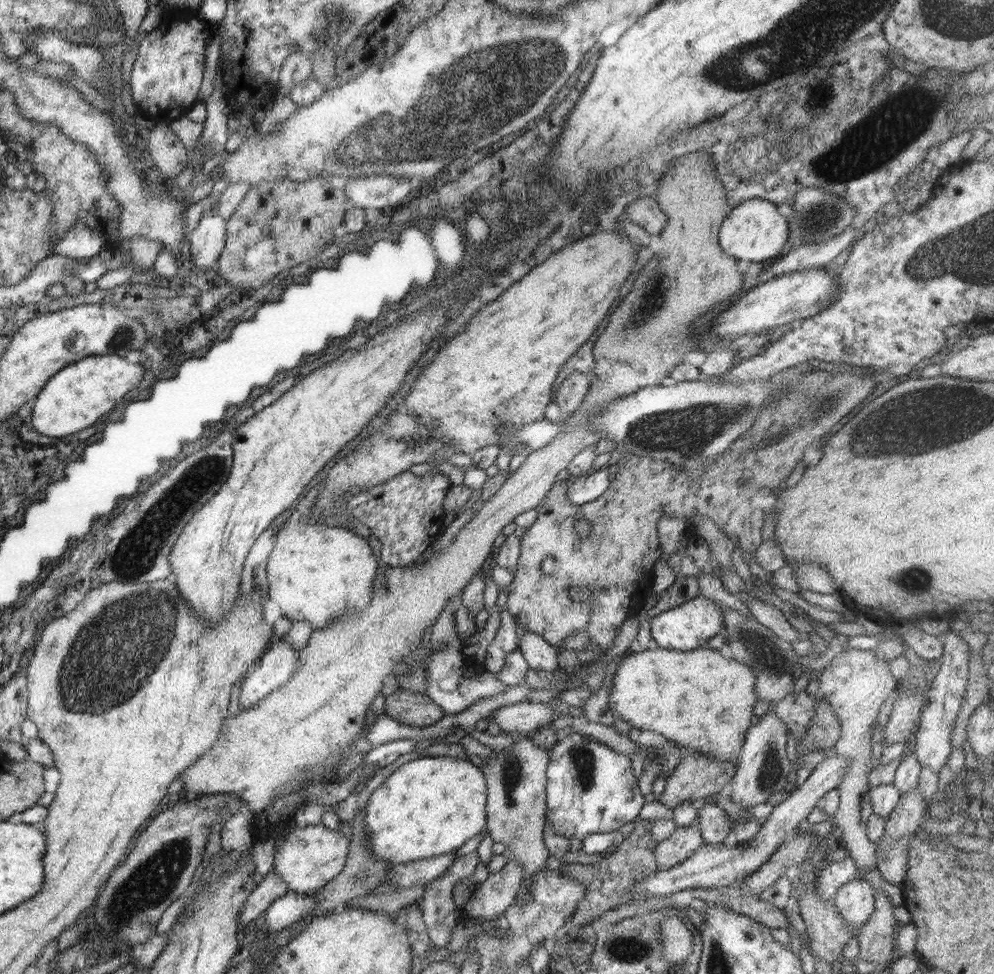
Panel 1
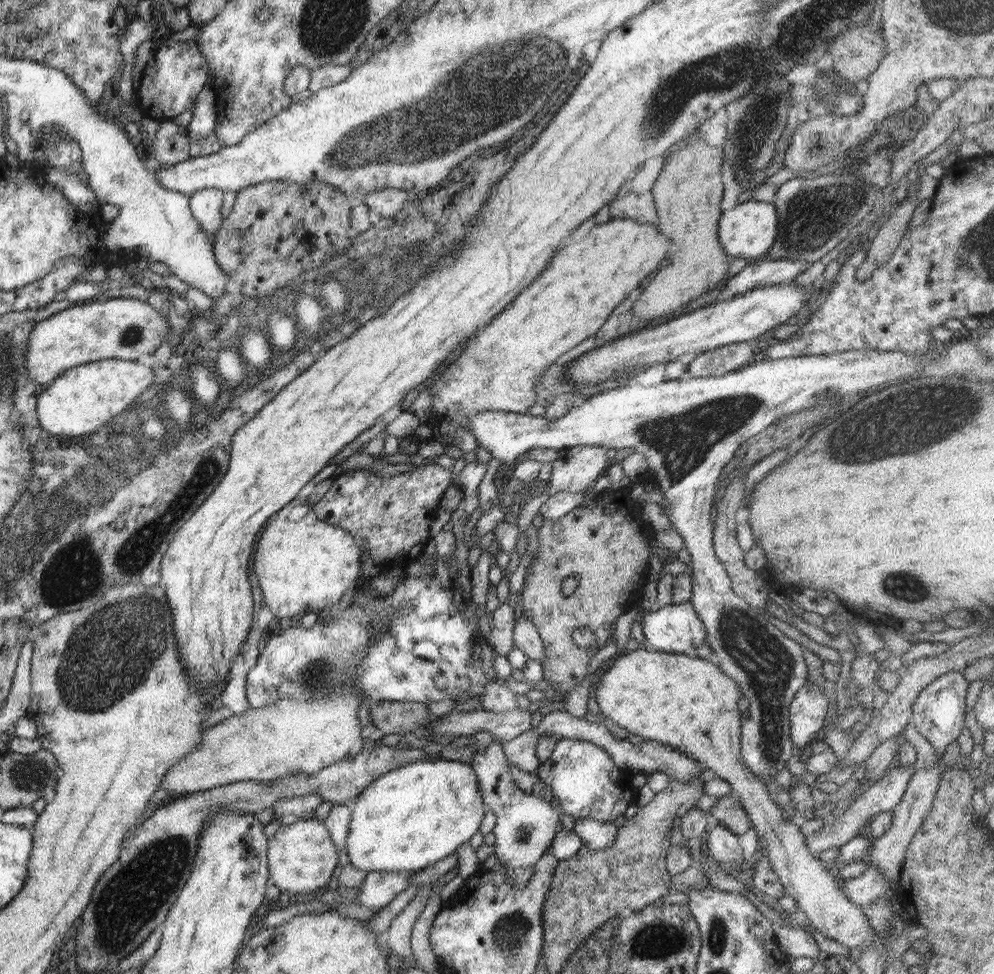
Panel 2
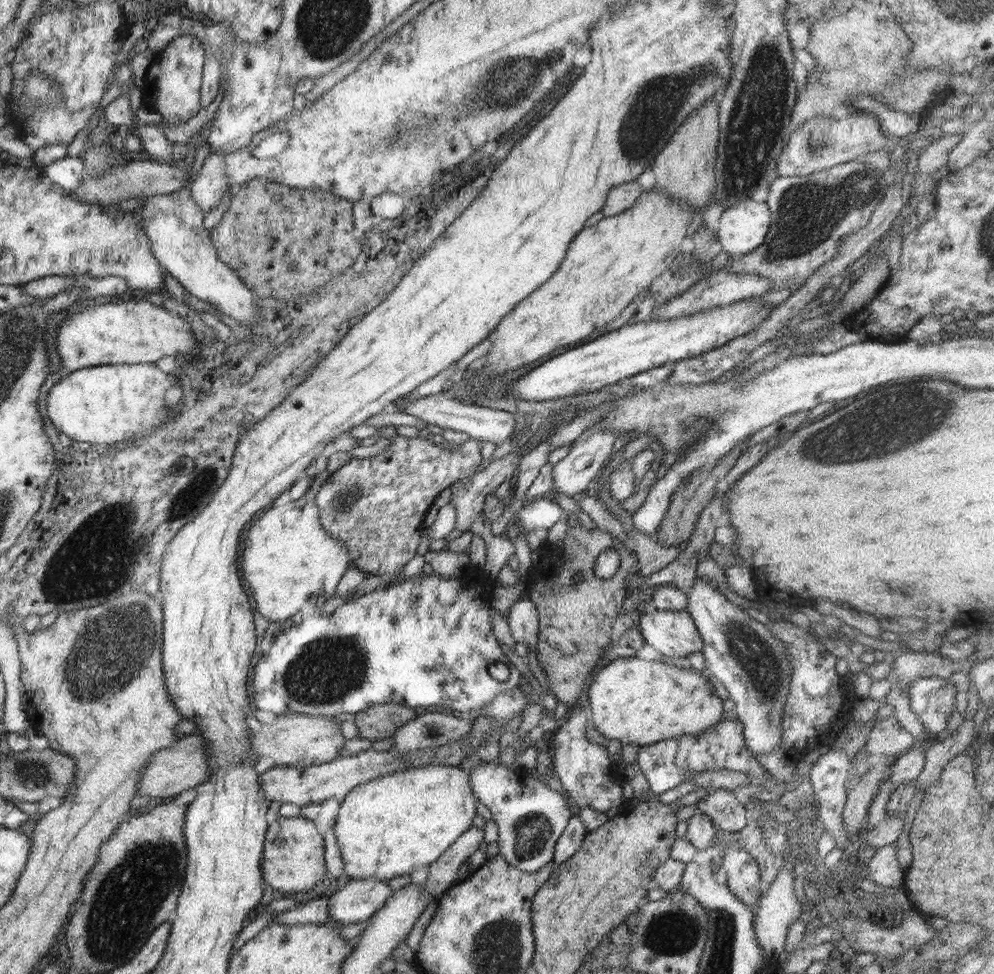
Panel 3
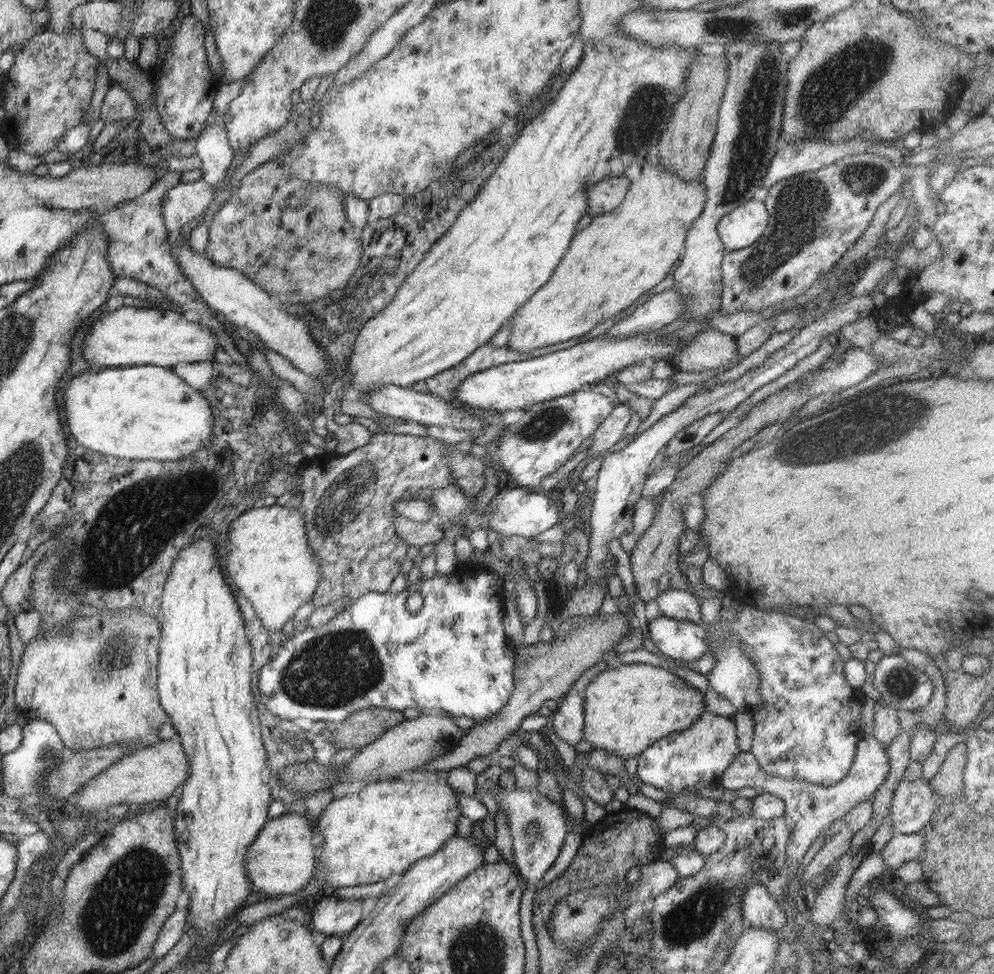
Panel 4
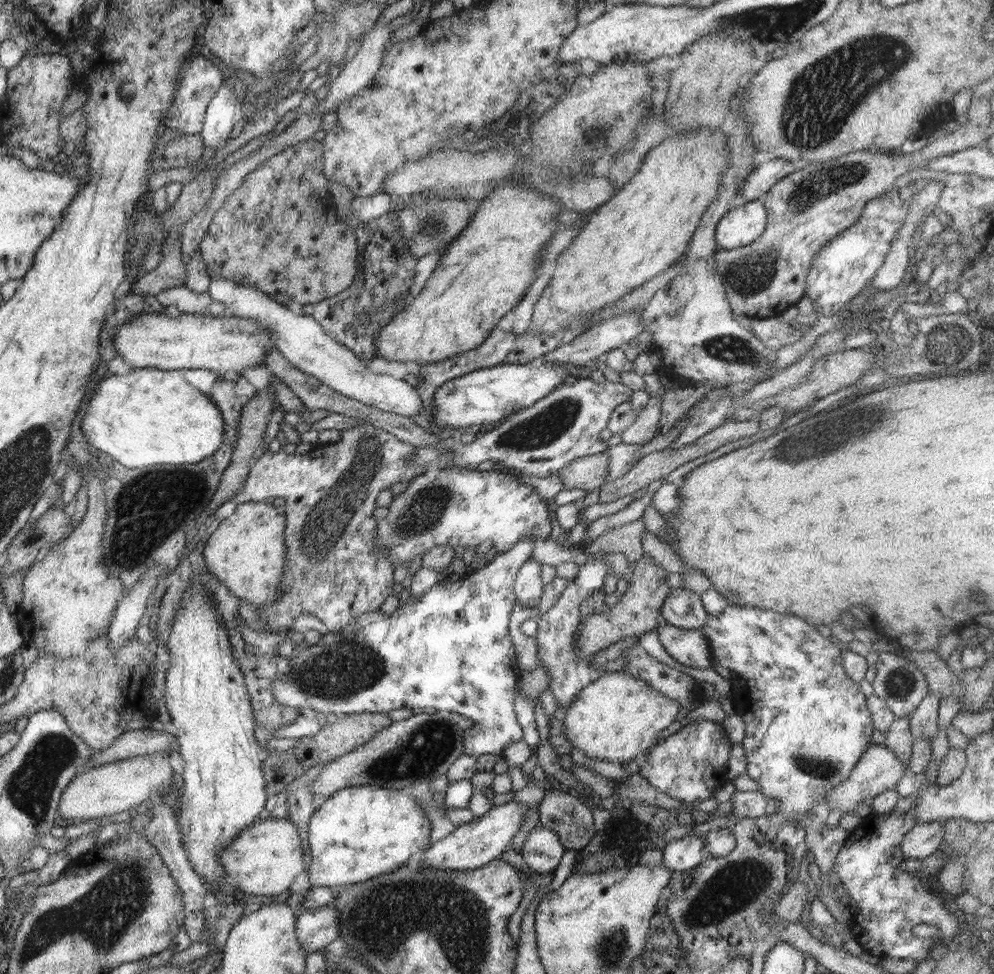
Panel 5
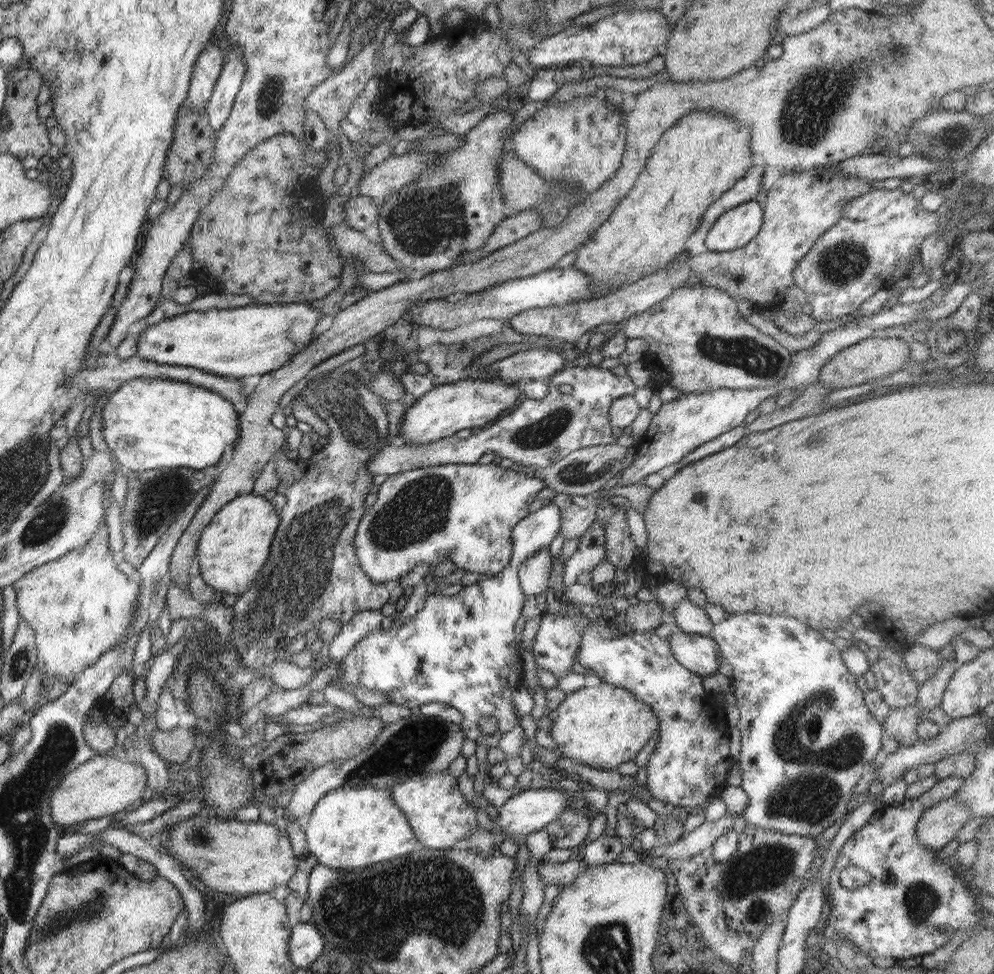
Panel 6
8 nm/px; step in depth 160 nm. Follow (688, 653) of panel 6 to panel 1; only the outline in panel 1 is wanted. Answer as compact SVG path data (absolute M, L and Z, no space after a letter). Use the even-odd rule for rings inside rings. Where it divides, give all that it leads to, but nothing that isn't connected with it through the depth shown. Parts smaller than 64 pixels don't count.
M700 595L694 600L688 600L672 610L666 610L652 618L652 639L660 648L674 651L692 651L706 646L709 639L724 631L723 606Z

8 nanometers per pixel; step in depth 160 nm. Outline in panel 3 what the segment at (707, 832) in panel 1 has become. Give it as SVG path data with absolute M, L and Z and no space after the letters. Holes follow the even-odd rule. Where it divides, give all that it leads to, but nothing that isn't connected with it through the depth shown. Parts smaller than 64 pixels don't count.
M735 842L725 850L721 868L728 874L727 887L734 896L753 909L764 893L759 887L759 866L754 857Z

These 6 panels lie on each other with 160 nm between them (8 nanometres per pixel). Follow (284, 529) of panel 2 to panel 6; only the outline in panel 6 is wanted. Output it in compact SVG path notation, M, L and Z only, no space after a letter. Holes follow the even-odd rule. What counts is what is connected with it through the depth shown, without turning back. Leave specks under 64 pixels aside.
M254 493L241 494L224 503L197 542L199 570L204 582L222 595L244 594L266 562L280 521L271 501Z

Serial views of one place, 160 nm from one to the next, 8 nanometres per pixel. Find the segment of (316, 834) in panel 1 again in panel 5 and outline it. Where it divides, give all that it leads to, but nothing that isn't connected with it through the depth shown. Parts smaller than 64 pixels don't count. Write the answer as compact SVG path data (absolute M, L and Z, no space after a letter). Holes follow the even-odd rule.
M288 818L258 820L248 828L243 828L234 840L217 852L219 863L224 867L225 876L230 876L236 884L236 892L252 896L268 896L272 898L284 897L289 893L292 881L302 870L305 870L303 861L303 846L306 842L300 838L297 826Z

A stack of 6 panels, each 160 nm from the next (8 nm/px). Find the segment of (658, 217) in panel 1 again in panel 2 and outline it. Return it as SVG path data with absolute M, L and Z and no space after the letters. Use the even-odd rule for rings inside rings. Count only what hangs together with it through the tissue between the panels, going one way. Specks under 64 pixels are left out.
M631 191L626 196L619 196L609 203L609 214L614 219L631 218L657 225L659 218L651 192L635 194Z

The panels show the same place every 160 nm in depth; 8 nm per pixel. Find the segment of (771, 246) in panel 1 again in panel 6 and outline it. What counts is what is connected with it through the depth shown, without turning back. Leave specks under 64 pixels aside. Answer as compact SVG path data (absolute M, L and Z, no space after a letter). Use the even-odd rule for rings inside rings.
M754 200L722 213L712 225L705 239L705 246L712 252L728 252L746 246L760 230L763 209Z

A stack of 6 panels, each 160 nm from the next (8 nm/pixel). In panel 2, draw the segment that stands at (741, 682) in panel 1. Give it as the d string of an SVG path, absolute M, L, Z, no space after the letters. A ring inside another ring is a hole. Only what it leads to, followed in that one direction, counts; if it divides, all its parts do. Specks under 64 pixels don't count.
M649 647L616 656L599 678L596 702L599 712L608 720L645 741L660 742L690 755L706 767L711 776L730 784L732 796L747 811L786 895L794 898L798 910L806 914L827 947L848 950L879 944L864 909L842 894L832 872L825 868L825 862L812 854L806 844L807 836L798 825L783 817L781 806L770 799L763 780L745 765L741 755L742 711L738 709L742 694L737 682L718 669L718 665L698 656L658 652Z

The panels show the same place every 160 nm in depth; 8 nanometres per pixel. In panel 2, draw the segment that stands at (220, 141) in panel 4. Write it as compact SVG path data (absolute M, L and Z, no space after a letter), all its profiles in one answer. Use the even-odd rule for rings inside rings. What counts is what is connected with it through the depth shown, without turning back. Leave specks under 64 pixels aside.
M204 188L189 196L194 216L209 234L212 244L215 232L222 226L224 220L221 213L224 194L223 191L214 188Z

